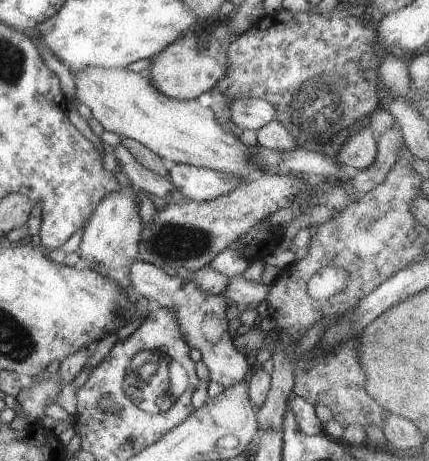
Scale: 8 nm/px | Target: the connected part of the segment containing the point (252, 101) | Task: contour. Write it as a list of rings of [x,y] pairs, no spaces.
[[[240,98],[229,105],[230,119],[234,130],[260,129],[275,119],[276,111],[268,101],[258,98]]]

